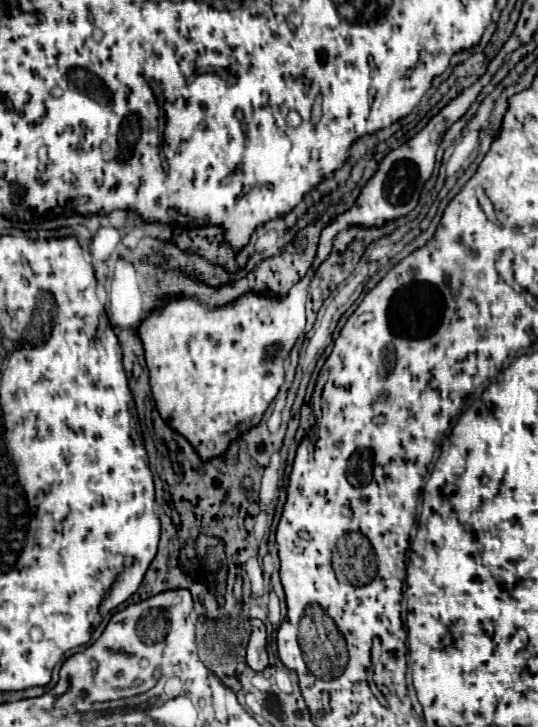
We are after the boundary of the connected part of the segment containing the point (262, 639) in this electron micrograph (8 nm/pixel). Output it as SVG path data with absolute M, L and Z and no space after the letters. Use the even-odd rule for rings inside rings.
M250 619L252 633L246 649L246 663L254 671L264 671L268 667L268 653L266 653L266 629L264 623L258 619Z

